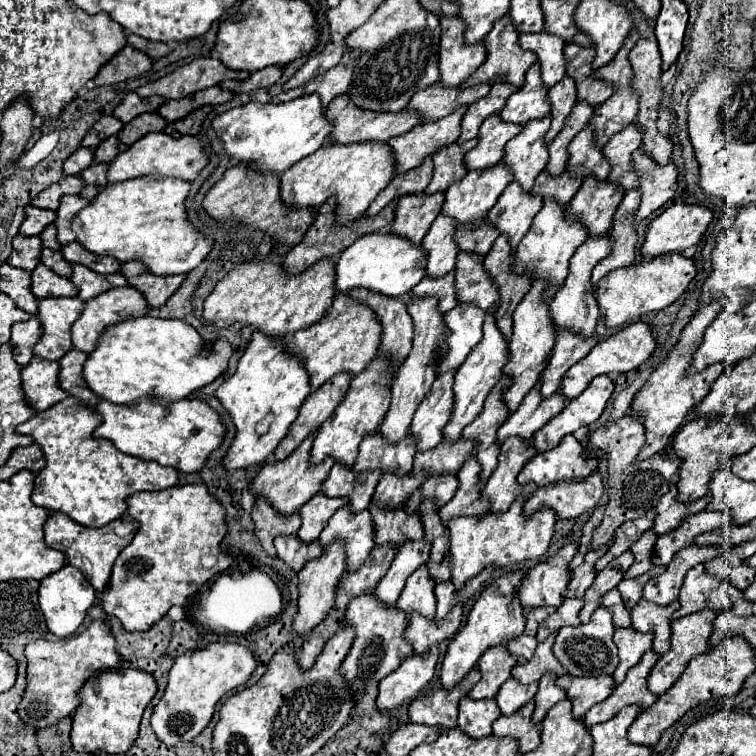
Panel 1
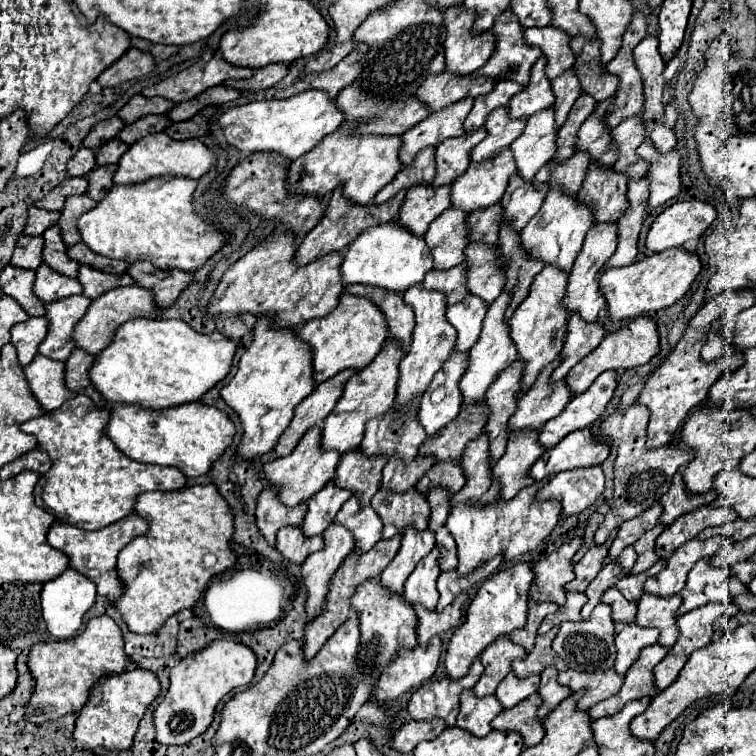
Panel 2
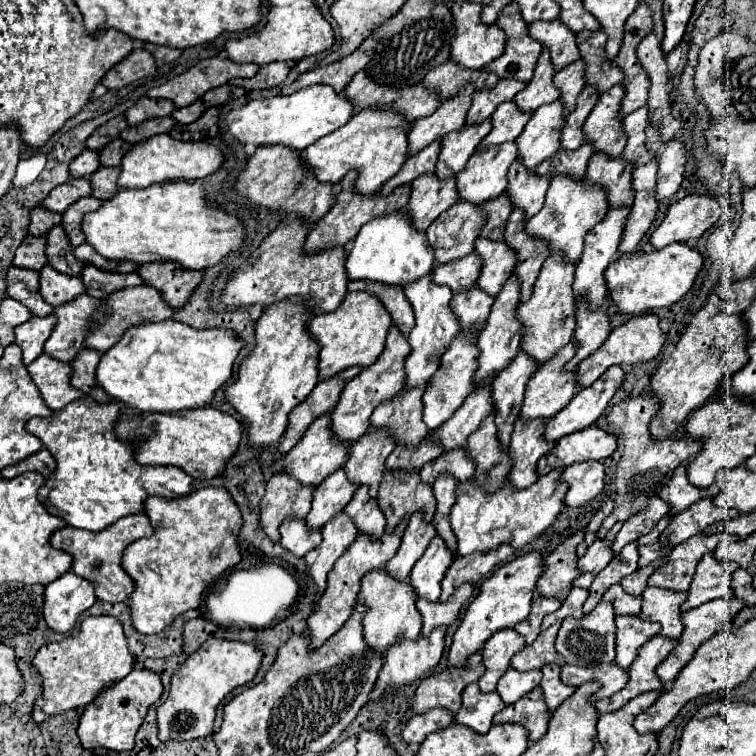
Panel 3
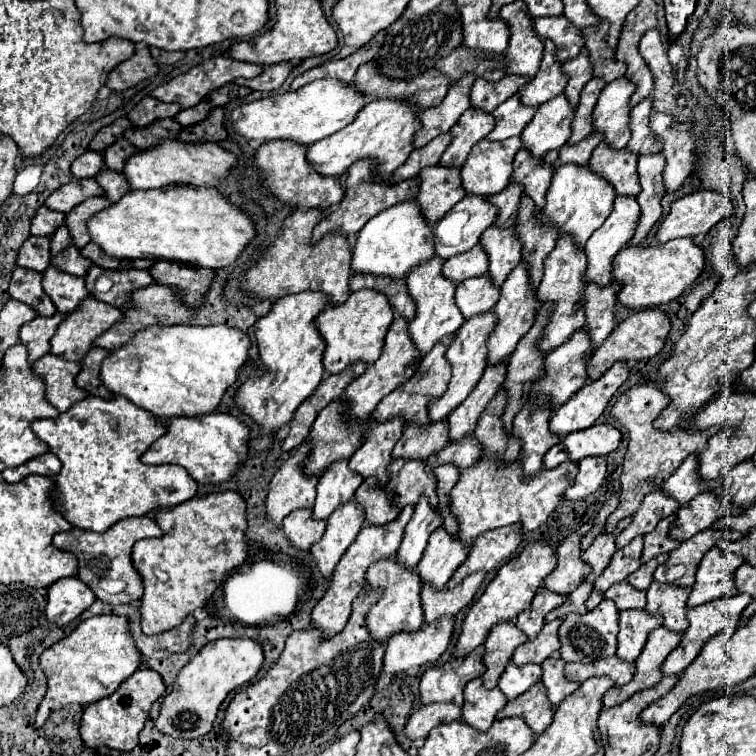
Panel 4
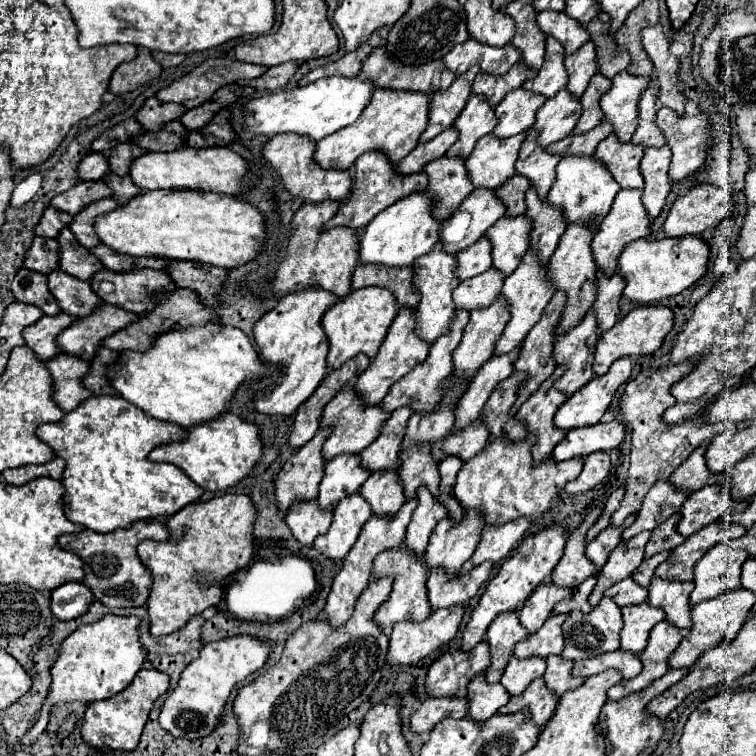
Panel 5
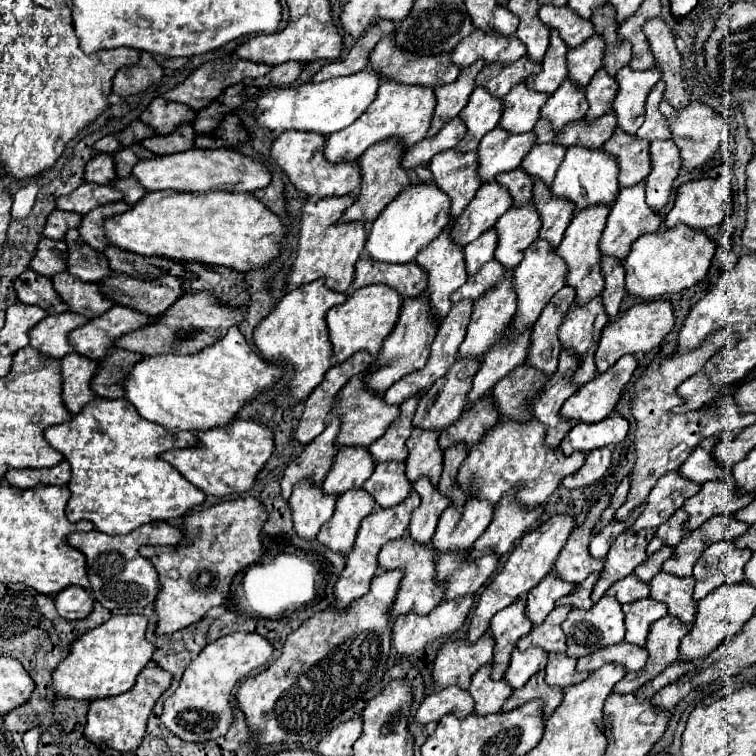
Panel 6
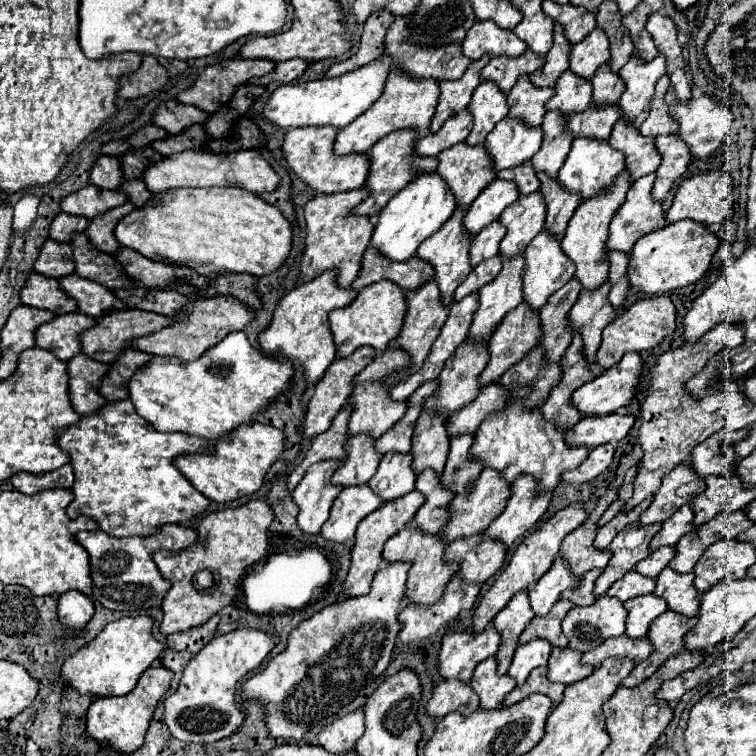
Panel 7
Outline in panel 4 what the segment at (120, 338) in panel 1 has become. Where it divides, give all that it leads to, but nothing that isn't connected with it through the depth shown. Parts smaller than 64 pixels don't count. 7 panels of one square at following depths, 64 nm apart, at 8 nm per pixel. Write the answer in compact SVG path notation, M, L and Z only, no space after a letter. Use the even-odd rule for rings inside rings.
M214 324L214 326L150 326L134 334L134 338L120 350L110 352L104 360L104 386L120 396L126 396L136 406L152 412L158 418L176 416L204 416L216 412L224 392L238 380L240 368L248 362L250 338L238 328Z

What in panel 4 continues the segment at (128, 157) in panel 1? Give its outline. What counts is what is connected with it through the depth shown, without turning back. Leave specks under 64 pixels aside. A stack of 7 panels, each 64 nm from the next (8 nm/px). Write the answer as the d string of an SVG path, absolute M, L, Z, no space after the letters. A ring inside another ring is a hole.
M180 140L160 142L160 146L152 150L142 150L134 154L124 168L124 176L134 190L152 190L152 188L168 188L168 186L218 186L230 170L238 164L236 154L220 148L218 144L184 144Z

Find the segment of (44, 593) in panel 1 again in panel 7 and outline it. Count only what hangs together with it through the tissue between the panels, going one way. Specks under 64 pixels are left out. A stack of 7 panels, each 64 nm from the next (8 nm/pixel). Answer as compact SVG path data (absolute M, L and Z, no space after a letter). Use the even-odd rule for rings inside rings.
M70 590L58 598L58 618L64 630L80 632L94 616L94 604L88 596Z

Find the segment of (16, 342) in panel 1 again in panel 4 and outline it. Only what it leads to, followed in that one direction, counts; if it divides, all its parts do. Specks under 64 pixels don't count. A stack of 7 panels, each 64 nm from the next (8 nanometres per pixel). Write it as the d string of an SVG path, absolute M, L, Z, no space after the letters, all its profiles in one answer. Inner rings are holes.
M56 312L50 318L38 316L20 328L20 340L30 352L30 362L36 362L44 354L50 354L50 338L58 330L60 322L64 322L64 320L66 320L66 314Z

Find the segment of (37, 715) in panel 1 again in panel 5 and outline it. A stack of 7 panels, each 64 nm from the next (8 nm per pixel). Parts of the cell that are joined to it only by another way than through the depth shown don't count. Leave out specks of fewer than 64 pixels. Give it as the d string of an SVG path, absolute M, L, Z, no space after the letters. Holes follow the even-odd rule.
M106 614L100 622L82 626L66 638L66 642L60 648L58 660L50 670L52 684L50 684L50 694L46 698L44 710L40 714L40 720L34 724L34 728L30 728L28 734L24 736L26 744L34 744L38 736L46 730L48 712L54 704L74 702L74 700L88 704L94 700L106 700L122 692L134 680L136 672L144 666L146 654L148 654L138 638L138 626L140 626L138 616Z

